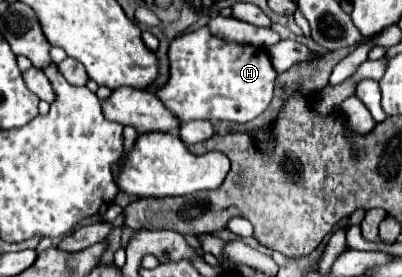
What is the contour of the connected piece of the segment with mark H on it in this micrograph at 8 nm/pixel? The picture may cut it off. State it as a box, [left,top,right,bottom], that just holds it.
[158,25,278,123]

